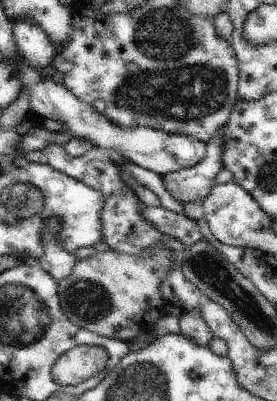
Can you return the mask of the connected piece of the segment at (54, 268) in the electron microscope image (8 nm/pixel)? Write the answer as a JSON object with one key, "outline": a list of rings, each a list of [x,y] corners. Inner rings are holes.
{"outline":[[[53,229],[43,231],[43,241],[47,241],[45,245],[45,254],[35,263],[40,266],[43,271],[47,271],[58,283],[66,279],[75,268],[79,259],[76,258],[76,253],[64,251],[59,245],[53,245]]]}

